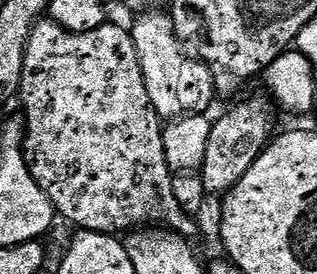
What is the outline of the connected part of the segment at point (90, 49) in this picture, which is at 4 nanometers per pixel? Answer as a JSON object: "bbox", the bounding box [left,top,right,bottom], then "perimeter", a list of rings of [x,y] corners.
{"bbox":[19,17,199,240],"perimeter":[[[44,17],[36,23],[33,33],[29,37],[29,45],[25,49],[25,69],[21,77],[19,95],[23,99],[22,118],[25,120],[25,134],[23,137],[23,156],[27,162],[29,173],[33,181],[49,197],[49,201],[55,207],[60,216],[63,215],[71,223],[76,223],[76,228],[84,231],[100,231],[102,235],[112,233],[130,232],[132,229],[143,229],[148,225],[154,225],[159,229],[174,231],[184,239],[194,240],[199,227],[196,220],[186,215],[177,205],[177,197],[173,197],[173,172],[171,166],[165,161],[165,145],[163,144],[164,124],[159,114],[153,109],[153,101],[149,101],[149,89],[145,89],[145,77],[141,73],[141,61],[137,57],[137,49],[133,45],[133,37],[126,26],[114,27],[114,22],[108,21],[103,26],[86,31],[85,33],[73,33],[67,31],[50,17]]]}

